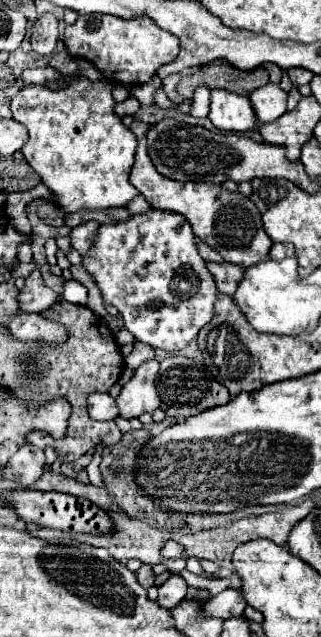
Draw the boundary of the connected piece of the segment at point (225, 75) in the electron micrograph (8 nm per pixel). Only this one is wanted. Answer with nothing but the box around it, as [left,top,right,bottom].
[176,63,268,99]

